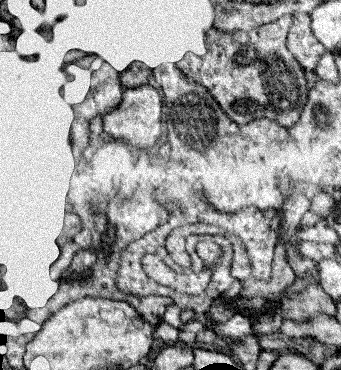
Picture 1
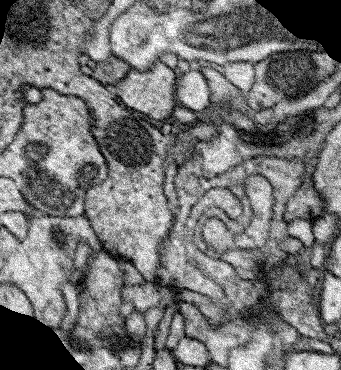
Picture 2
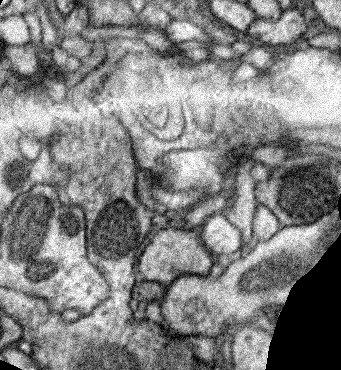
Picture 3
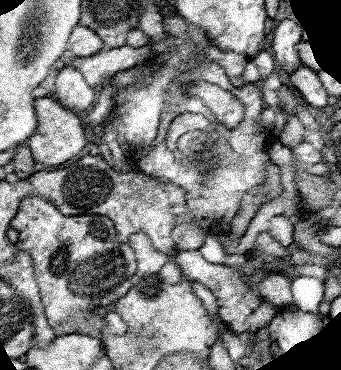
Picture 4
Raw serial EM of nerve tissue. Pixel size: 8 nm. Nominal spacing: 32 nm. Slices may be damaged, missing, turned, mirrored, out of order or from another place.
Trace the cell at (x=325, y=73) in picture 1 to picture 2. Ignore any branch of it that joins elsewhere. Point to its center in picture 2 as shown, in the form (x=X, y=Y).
(x=14, y=221)

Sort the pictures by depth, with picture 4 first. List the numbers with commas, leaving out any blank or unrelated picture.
4, 3, 1, 2

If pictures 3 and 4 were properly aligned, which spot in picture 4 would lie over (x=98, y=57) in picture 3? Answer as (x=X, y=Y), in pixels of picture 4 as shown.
(x=264, y=211)

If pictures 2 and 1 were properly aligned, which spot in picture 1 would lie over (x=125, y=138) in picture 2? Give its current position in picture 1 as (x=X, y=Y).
(x=192, y=113)

